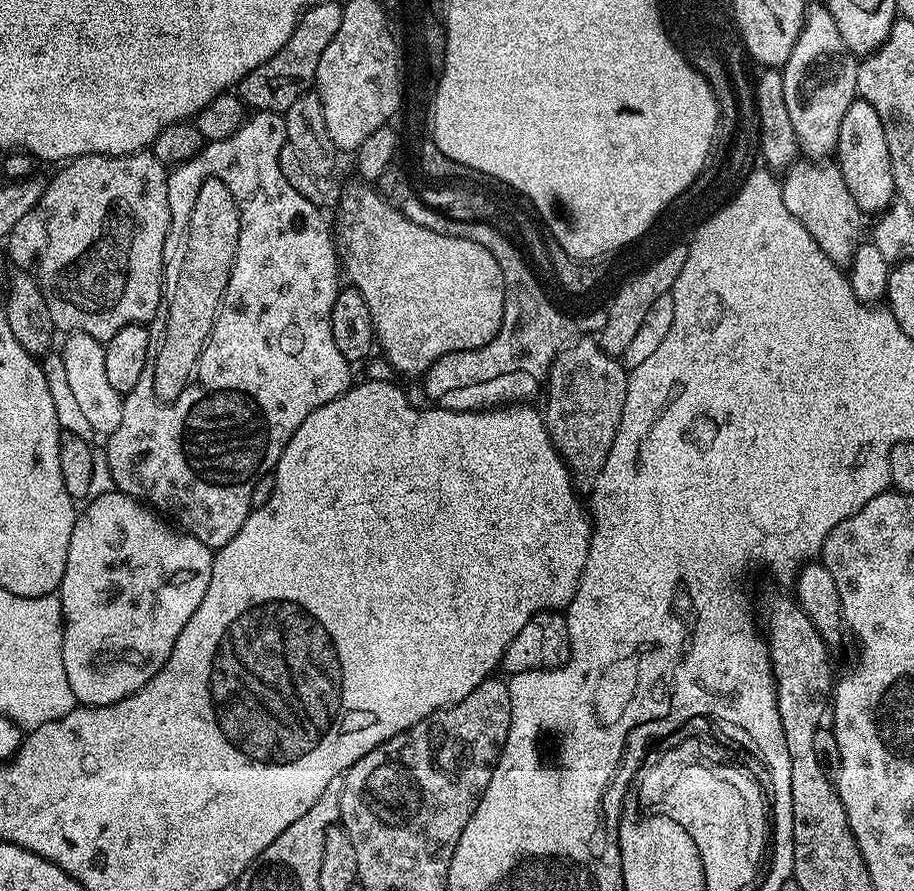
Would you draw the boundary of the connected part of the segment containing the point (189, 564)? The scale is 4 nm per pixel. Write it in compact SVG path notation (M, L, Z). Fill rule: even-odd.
M119 490L111 491L104 492L101 496L93 495L77 515L74 534L70 534L70 550L66 554L66 570L58 589L64 615L62 662L66 666L66 678L70 678L70 690L74 690L77 701L81 705L94 708L117 704L122 702L122 698L133 696L135 692L142 690L142 686L146 686L146 682L150 682L150 678L154 678L154 674L158 674L162 670L162 666L170 658L170 650L174 650L174 642L178 642L178 634L182 634L182 626L186 626L186 622L190 622L190 614L194 614L194 610L198 610L198 606L206 594L206 586L210 586L214 559L213 549L198 542L198 538L189 536L187 532L177 530L167 519L157 515L147 503Z

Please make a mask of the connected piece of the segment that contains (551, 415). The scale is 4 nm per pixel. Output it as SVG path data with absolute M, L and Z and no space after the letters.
M580 338L568 344L553 360L552 368L546 377L548 405L542 408L542 415L544 425L552 435L552 444L558 450L577 485L591 485L602 470L602 466L606 466L606 458L610 454L610 446L614 442L614 434L622 418L622 406L626 402L628 377L629 373L623 363L617 357L607 356L599 343L592 338Z

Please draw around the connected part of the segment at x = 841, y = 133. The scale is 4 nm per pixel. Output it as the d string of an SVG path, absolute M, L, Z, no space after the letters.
M855 99L842 117L842 126L838 130L838 142L834 153L835 163L842 178L846 178L846 187L860 207L861 213L879 214L893 203L896 187L890 166L890 150L882 118L878 118L874 106L862 99Z

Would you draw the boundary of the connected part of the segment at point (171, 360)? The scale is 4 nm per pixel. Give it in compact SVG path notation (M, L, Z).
M213 176L202 182L198 198L194 198L186 228L188 249L184 252L176 285L173 288L171 285L166 300L168 317L164 320L164 345L155 349L150 364L154 374L154 394L163 405L173 404L182 390L186 390L186 386L192 383L196 364L204 353L204 347L208 345L212 328L216 325L216 313L220 311L224 291L232 277L240 237L240 211L226 182Z

